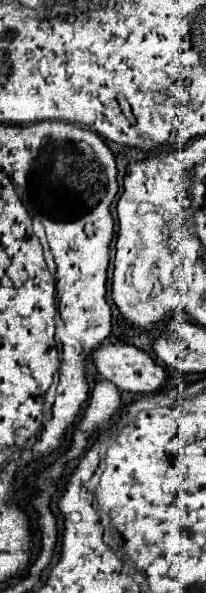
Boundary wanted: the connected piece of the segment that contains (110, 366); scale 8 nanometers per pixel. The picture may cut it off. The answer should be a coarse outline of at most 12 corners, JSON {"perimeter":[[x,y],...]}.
{"perimeter":[[129,344],[93,350],[95,370],[119,390],[149,394],[165,370]]}

